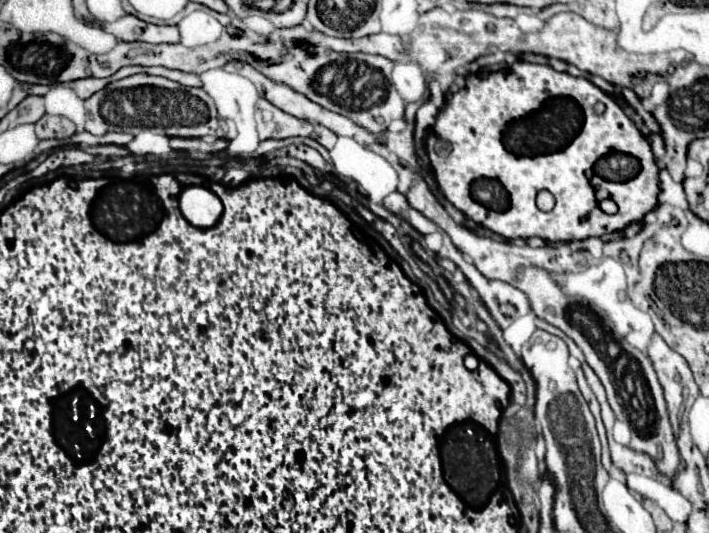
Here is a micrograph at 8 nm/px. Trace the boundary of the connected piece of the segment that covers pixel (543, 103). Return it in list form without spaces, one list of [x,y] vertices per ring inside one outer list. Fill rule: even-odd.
[[[517,60],[517,64],[509,64],[507,68],[489,66],[477,74],[471,74],[465,86],[453,92],[445,108],[437,114],[433,130],[437,138],[427,140],[427,154],[445,198],[477,224],[483,224],[495,234],[511,240],[539,236],[545,242],[567,242],[603,236],[607,232],[623,230],[631,222],[641,222],[643,216],[657,206],[659,168],[649,142],[643,138],[637,126],[629,120],[611,94],[605,94],[585,78],[557,72],[551,66]],[[595,102],[603,102],[607,106],[603,114],[593,112]],[[613,152],[621,152],[639,160],[641,170],[635,176],[635,182],[609,182],[593,172],[595,162]],[[475,180],[489,180],[497,190],[485,190],[485,200],[479,202],[473,198]],[[543,188],[555,196],[555,208],[551,212],[543,212],[535,204],[535,198]],[[609,196],[619,206],[615,216],[607,216],[599,208],[599,202]]]

